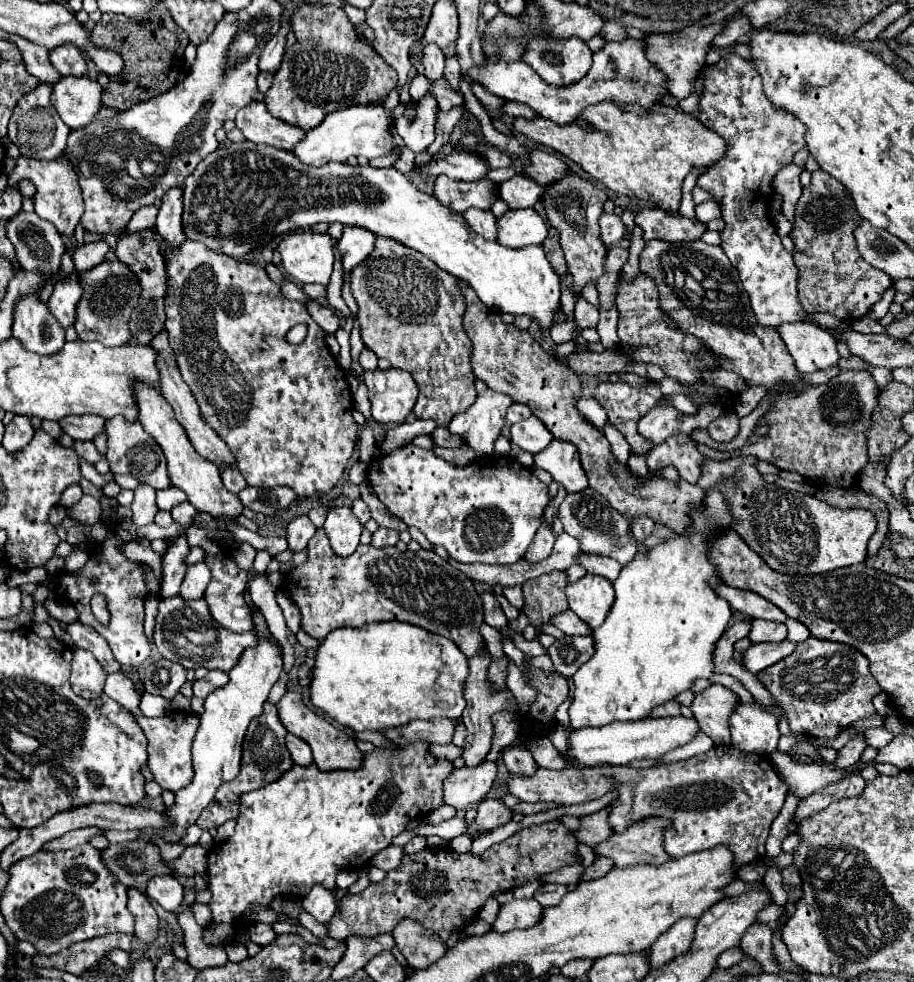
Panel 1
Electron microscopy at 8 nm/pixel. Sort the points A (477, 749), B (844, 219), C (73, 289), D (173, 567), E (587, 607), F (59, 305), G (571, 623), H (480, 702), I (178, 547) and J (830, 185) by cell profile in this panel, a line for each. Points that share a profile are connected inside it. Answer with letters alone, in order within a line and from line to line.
A H
B J
C F
D I
E
G

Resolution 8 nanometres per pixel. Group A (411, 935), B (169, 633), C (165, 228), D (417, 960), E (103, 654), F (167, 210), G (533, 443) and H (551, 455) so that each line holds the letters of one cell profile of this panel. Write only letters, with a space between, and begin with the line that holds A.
A D
B
C F
E
G
H

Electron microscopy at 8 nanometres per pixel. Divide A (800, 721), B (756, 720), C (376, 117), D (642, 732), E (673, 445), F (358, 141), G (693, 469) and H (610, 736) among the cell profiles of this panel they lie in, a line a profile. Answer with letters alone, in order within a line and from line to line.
A
B
C F
D H
E G

